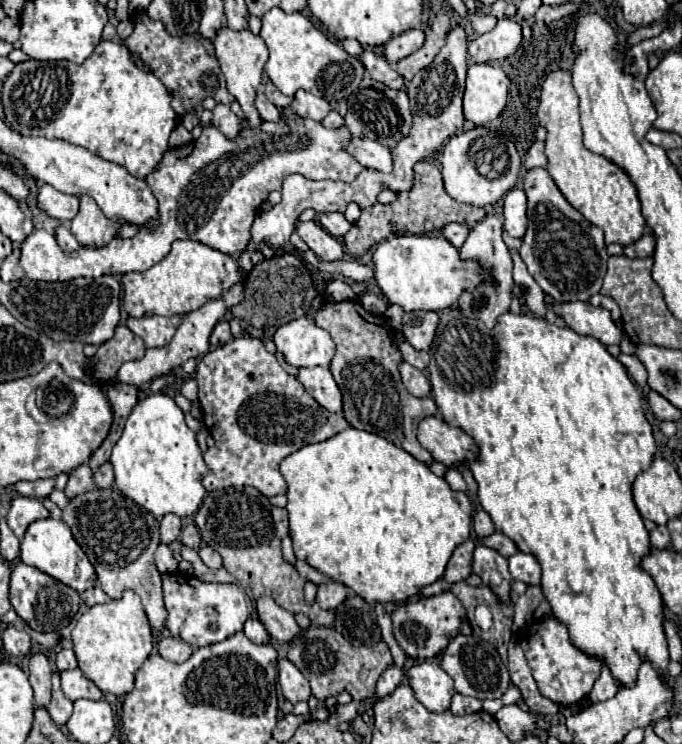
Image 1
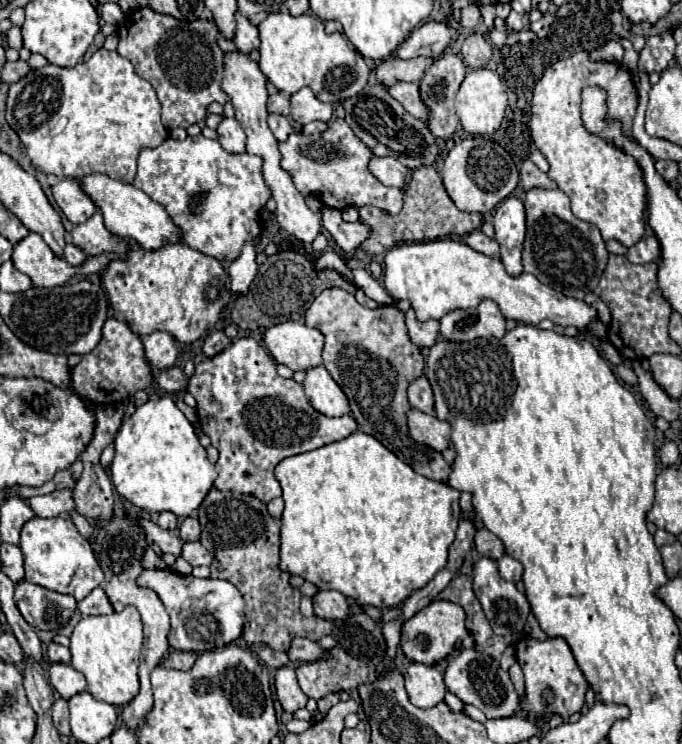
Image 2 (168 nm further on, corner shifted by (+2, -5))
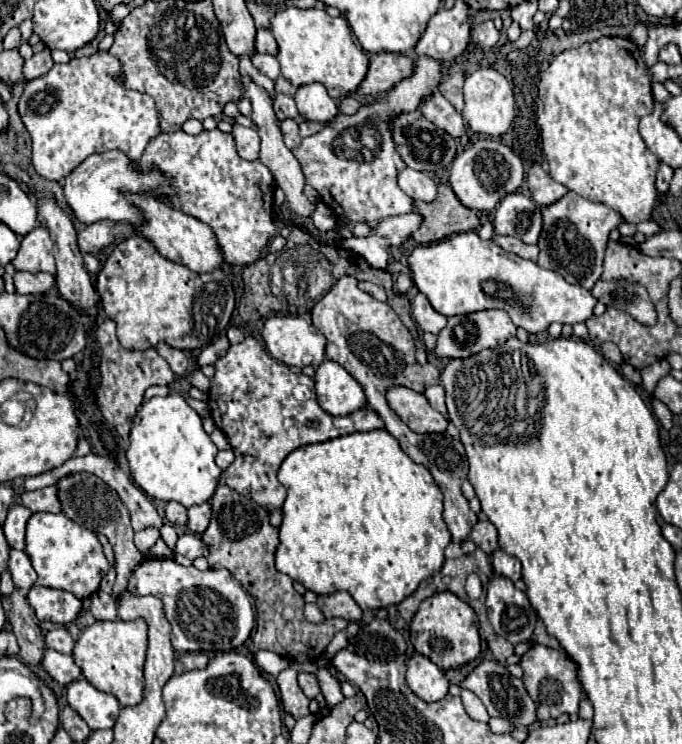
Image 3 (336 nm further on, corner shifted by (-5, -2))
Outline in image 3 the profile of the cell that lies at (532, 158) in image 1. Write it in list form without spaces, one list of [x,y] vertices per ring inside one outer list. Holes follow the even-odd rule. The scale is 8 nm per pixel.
[[[533,165],[527,173],[527,187],[531,191],[531,197],[533,201],[539,205],[539,207],[547,207],[555,201],[559,201],[565,193],[567,193],[567,187],[555,183],[543,169],[541,165]]]

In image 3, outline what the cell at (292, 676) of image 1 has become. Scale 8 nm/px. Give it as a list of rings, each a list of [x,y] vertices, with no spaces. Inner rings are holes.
[[[291,663],[291,667],[287,667],[277,675],[277,687],[281,693],[283,709],[295,719],[309,715],[309,699],[303,695],[297,683],[297,675],[301,671],[317,671],[317,667],[313,663]]]

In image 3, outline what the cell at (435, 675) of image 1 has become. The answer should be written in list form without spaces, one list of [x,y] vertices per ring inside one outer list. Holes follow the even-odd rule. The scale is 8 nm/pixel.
[[[415,653],[407,661],[407,685],[419,699],[431,703],[431,701],[439,701],[447,695],[449,681],[447,681],[443,669],[439,669],[427,657]]]

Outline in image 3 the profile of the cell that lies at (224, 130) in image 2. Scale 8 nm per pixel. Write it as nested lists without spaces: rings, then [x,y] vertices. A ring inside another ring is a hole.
[[[235,123],[233,135],[235,135],[235,141],[237,141],[237,153],[247,161],[257,161],[259,159],[259,145],[261,145],[257,131]]]

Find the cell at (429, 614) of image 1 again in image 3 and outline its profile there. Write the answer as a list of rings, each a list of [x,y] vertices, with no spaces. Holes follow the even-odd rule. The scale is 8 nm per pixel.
[[[451,591],[435,593],[433,597],[425,599],[419,605],[419,611],[411,621],[411,643],[419,655],[429,657],[441,669],[461,667],[477,659],[481,653],[477,615],[455,593]]]

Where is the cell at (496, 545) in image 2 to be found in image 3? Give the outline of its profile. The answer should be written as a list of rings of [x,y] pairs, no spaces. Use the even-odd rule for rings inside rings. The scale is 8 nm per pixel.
[[[477,521],[469,533],[469,537],[477,543],[477,547],[481,547],[487,555],[491,555],[499,543],[497,543],[497,529],[493,523],[489,521]]]

